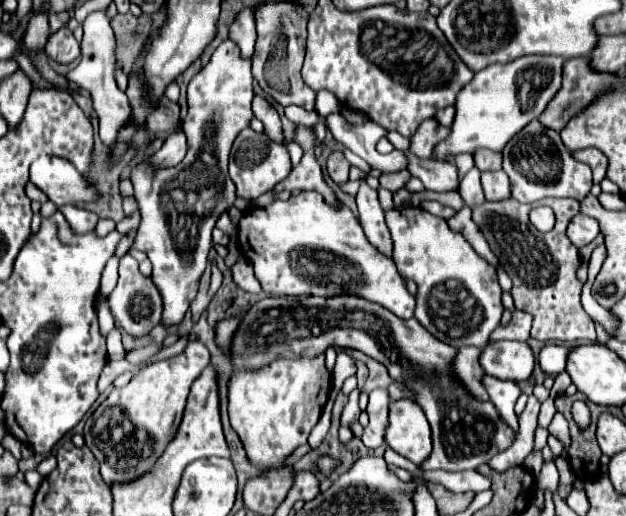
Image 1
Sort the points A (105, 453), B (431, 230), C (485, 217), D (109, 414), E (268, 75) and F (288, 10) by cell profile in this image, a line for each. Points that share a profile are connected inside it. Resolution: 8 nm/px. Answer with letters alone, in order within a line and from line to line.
A D
B
C
E F

